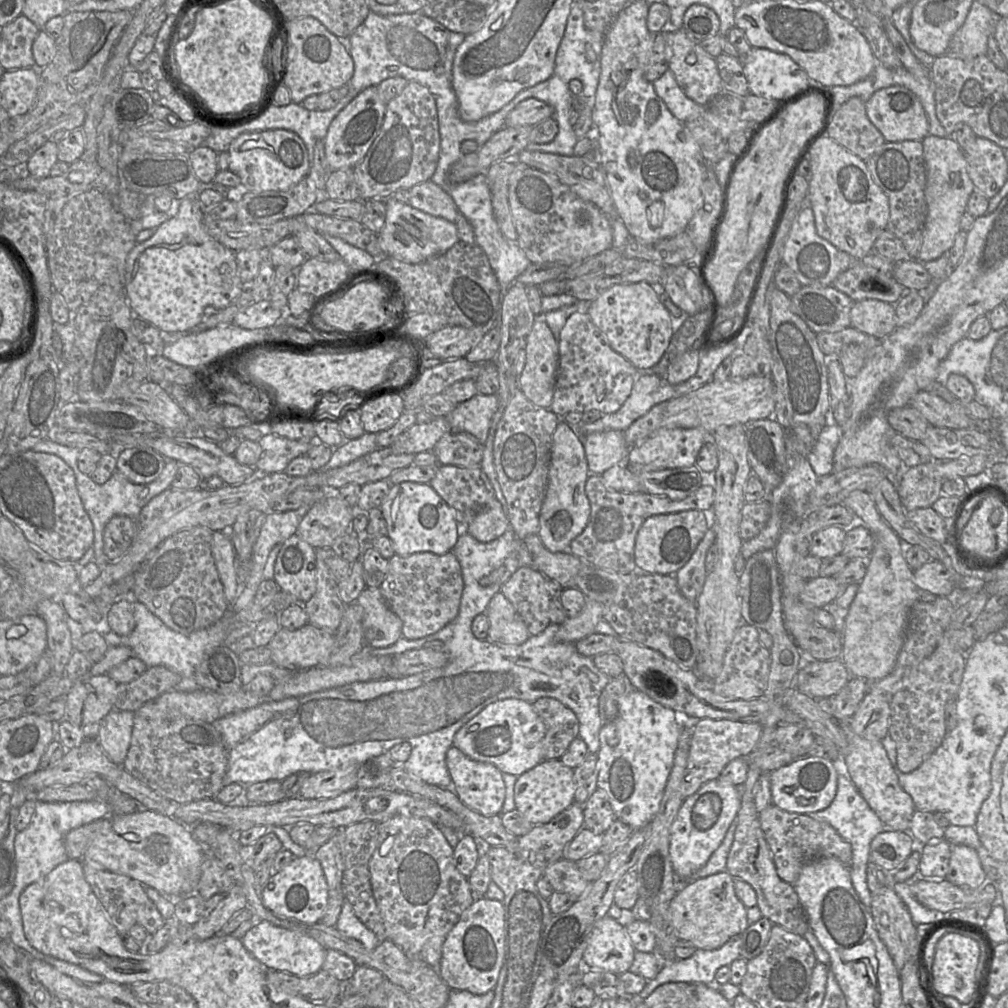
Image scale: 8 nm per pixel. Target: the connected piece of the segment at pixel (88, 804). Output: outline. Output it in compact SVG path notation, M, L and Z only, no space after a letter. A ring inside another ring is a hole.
M73 801L73 802L37 802L35 812L28 827L18 832L14 841L16 857L16 879L12 891L1 899L5 915L11 925L9 941L18 949L27 952L37 959L37 953L25 937L19 905L23 890L51 872L56 866L69 859L65 846L65 835L77 827L89 824L110 815L110 805L106 801Z

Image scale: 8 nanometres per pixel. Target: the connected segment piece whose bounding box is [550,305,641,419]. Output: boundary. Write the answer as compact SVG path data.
M584 305L584 311L579 311L571 315L565 325L563 326L560 336L558 339L558 346L559 346L559 362L558 362L558 371L557 371L557 378L555 383L555 389L553 394L553 400L552 404L550 406L550 410L555 413L558 417L561 419L570 412L579 412L579 413L585 413L591 410L597 410L601 412L603 415L611 414L616 411L618 411L621 406L625 403L627 398L629 397L632 388L634 386L634 383L639 375L639 372L630 362L628 362L625 358L623 358L621 355L616 353L611 349L611 347L608 344L607 338L605 335L592 323L590 317L585 312L585 305Z

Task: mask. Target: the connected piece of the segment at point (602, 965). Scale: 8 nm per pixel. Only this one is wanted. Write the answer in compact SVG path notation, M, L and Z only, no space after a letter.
M605 916L594 925L583 959L590 970L620 975L630 970L635 953L627 928L618 920Z

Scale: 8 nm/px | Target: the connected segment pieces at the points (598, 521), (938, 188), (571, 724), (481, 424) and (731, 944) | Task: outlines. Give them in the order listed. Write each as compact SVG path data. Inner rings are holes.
M590 475L585 484L585 493L591 508L589 521L583 532L570 543L568 551L588 565L626 575L636 569L636 536L647 518L689 510L709 510L714 503L715 489L704 485L681 501L671 501L644 493L623 494L608 490L601 475Z
M927 135L922 140L922 146L926 170L927 216L918 260L926 263L938 259L952 248L956 234L961 231L960 220L966 212L967 201L975 187L967 173L963 150L954 139Z
M540 698L534 709L546 726L544 760L560 760L571 742L579 737L575 713L554 698Z
M476 394L471 399L459 403L446 416L451 432L469 433L485 445L491 420L498 408L497 395Z
M741 935L731 937L723 946L713 950L697 949L687 959L666 962L653 980L649 980L639 998L649 997L662 984L669 982L715 984L715 975L722 966L741 957Z

